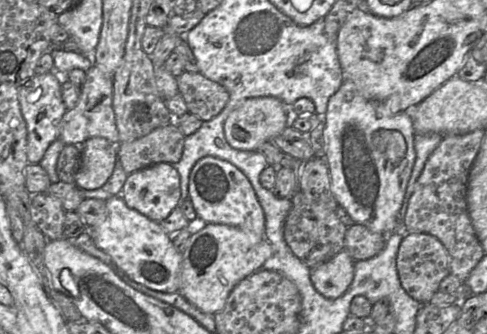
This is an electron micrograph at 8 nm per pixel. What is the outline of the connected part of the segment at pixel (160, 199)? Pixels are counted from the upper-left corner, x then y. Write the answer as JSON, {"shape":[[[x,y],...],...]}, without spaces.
{"shape":[[[169,163],[148,166],[128,175],[120,196],[129,208],[161,222],[179,204],[180,175]]]}

